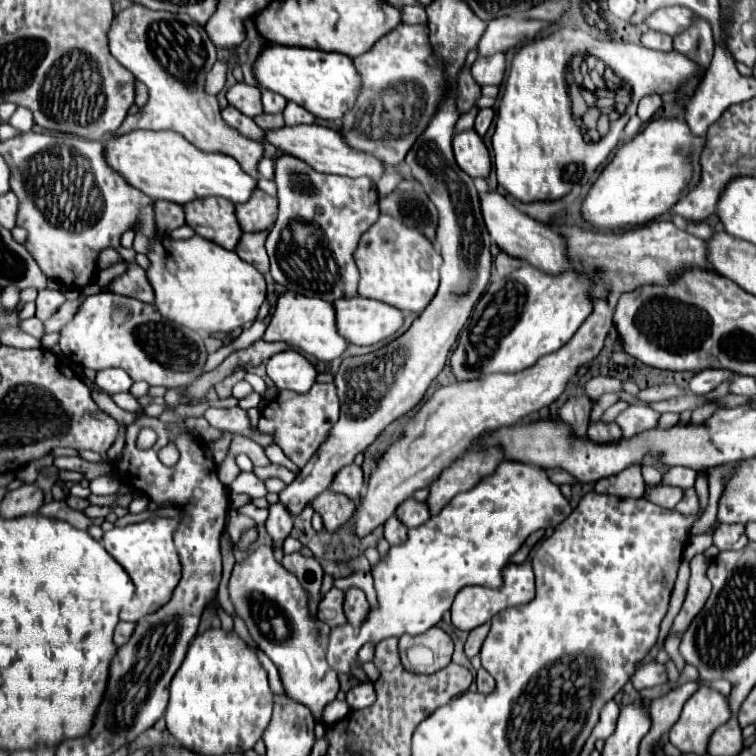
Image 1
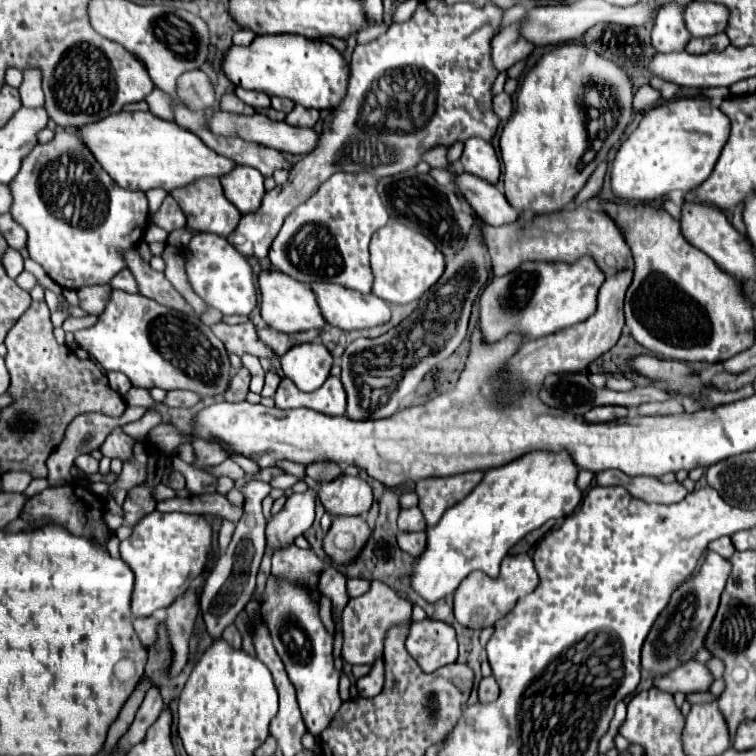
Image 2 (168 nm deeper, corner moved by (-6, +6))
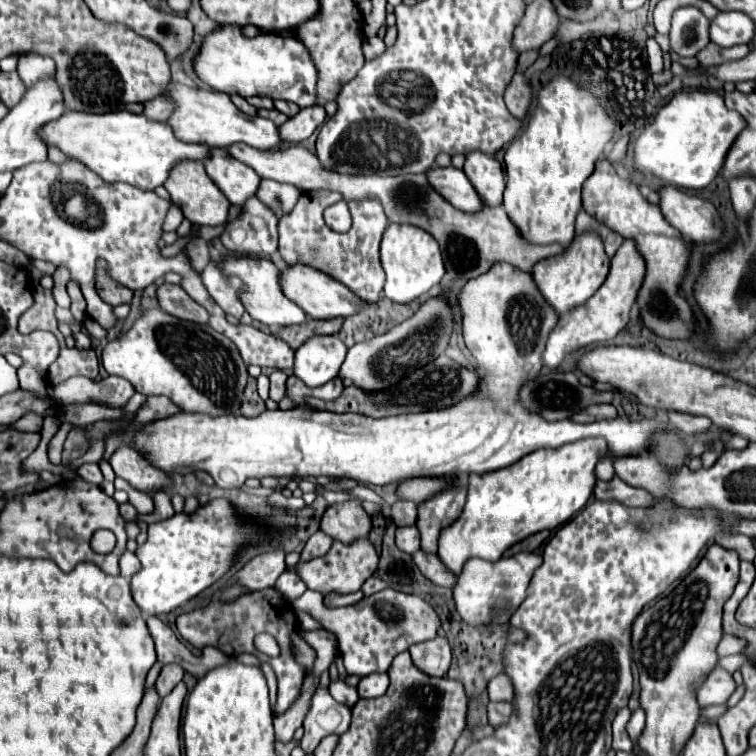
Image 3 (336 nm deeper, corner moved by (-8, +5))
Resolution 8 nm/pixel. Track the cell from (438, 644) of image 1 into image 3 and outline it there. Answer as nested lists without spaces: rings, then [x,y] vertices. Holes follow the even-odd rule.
[[[434,637],[426,643],[412,645],[410,655],[414,665],[432,677],[444,677],[452,661],[452,651],[446,637]]]

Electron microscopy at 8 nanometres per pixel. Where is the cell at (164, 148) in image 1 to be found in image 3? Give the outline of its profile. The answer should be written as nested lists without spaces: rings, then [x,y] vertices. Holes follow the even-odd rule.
[[[128,111],[118,113],[64,113],[58,121],[50,123],[42,131],[42,139],[48,145],[56,145],[64,155],[70,155],[98,173],[106,183],[128,183],[142,191],[154,191],[164,185],[170,171],[182,161],[206,161],[210,147],[200,143],[180,141],[168,123],[150,121],[146,115],[134,115]]]

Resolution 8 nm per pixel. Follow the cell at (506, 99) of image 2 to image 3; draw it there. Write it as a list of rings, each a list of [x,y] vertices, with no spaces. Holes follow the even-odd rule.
[[[516,73],[512,77],[512,81],[510,81],[510,85],[506,87],[504,103],[506,103],[508,111],[514,113],[514,117],[524,119],[526,117],[526,111],[530,107],[530,95],[532,95],[532,89],[526,83],[524,75],[522,73]]]

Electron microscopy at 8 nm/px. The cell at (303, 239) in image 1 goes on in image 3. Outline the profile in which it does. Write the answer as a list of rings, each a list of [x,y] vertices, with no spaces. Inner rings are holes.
[[[318,189],[312,195],[302,195],[296,207],[280,217],[278,231],[280,243],[278,253],[286,265],[308,265],[318,269],[332,279],[344,283],[350,291],[358,293],[366,303],[374,303],[380,299],[384,287],[384,273],[378,257],[378,247],[384,229],[388,227],[388,217],[378,203],[378,199],[362,199],[362,201],[348,201],[352,213],[352,227],[348,233],[336,233],[324,223],[324,209],[342,201],[342,193],[330,189]]]

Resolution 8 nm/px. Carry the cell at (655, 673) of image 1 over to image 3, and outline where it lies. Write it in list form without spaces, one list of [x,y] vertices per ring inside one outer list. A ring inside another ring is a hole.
[[[714,667],[702,681],[700,687],[696,687],[696,701],[700,707],[706,705],[722,705],[728,701],[728,697],[734,693],[736,685],[728,671],[722,667]]]

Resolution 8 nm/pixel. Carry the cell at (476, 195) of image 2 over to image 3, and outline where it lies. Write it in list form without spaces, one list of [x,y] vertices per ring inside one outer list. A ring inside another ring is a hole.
[[[452,165],[438,167],[434,171],[428,171],[428,177],[430,185],[434,185],[434,189],[438,189],[438,193],[442,193],[442,197],[446,197],[446,201],[450,201],[456,209],[478,213],[484,207],[478,191],[462,169],[456,169]]]

